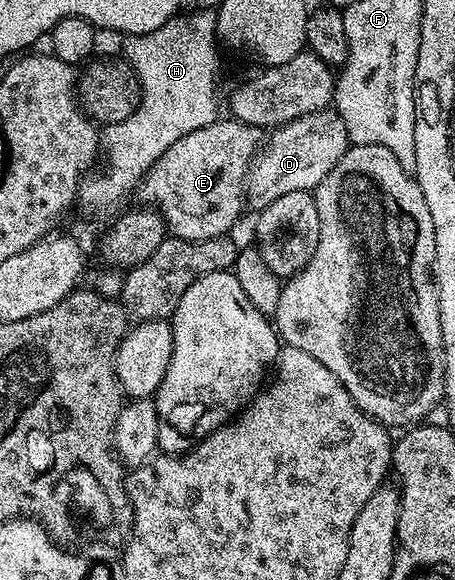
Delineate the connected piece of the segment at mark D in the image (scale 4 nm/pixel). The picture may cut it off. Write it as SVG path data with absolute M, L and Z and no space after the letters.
M331 108L306 114L284 126L274 127L265 145L256 153L253 169L249 174L249 190L250 193L251 190L255 193L249 198L250 209L252 206L252 211L264 210L270 199L285 192L314 191L335 167L337 160L341 160L348 145L345 124L339 113Z

